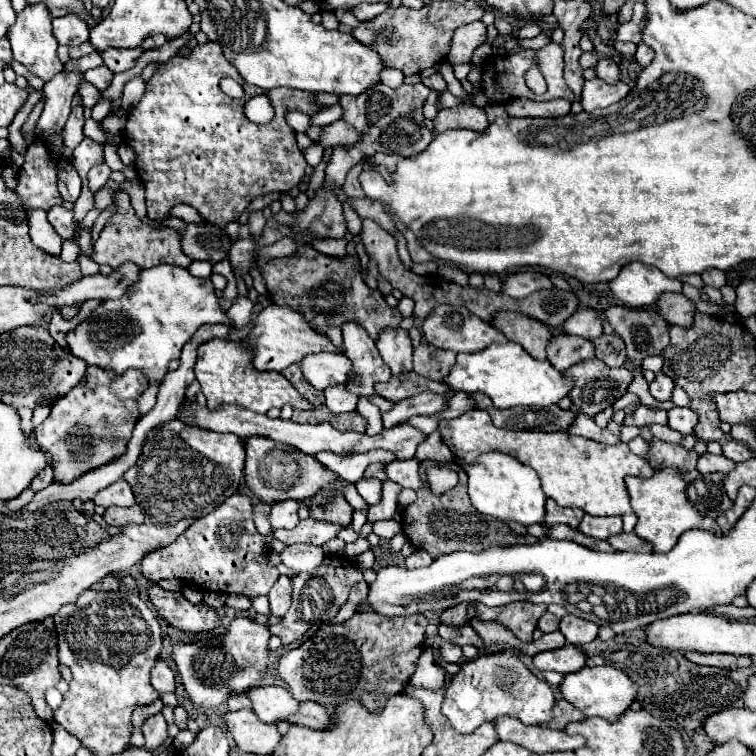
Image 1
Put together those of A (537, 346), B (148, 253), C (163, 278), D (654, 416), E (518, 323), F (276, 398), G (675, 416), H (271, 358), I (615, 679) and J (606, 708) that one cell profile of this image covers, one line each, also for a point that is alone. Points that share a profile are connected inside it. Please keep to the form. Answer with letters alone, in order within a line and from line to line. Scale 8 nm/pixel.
A E
B
C
D
F
G
H
I J

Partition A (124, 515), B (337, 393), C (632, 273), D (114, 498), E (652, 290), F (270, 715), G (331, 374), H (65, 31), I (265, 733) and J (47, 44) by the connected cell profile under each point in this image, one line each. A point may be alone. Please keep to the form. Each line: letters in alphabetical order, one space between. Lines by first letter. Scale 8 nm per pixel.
A
B
C E
D
F
G
H
I
J

